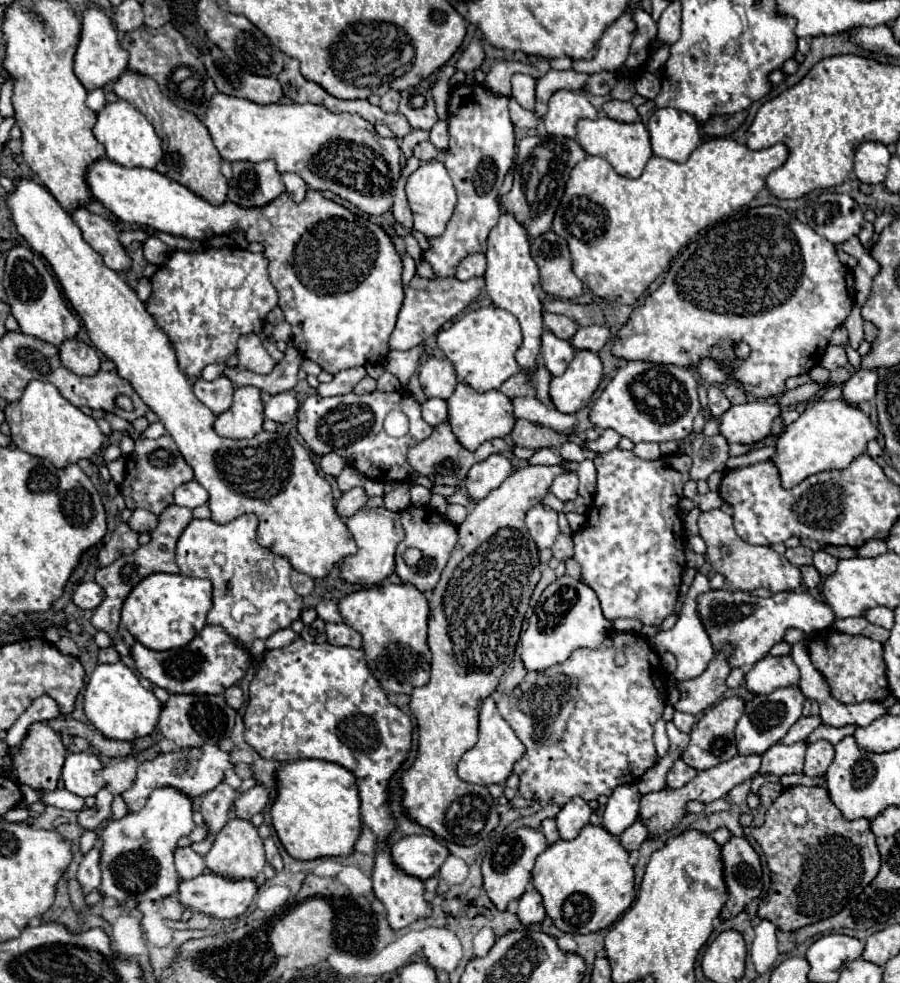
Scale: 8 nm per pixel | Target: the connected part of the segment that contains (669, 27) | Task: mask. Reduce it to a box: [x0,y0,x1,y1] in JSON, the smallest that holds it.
[658,1,682,45]

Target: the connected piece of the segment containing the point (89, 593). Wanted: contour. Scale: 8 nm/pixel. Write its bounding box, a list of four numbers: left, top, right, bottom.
[72,581,104,609]

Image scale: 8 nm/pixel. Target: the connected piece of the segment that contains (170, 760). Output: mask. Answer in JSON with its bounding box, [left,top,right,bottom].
[122,745,234,813]

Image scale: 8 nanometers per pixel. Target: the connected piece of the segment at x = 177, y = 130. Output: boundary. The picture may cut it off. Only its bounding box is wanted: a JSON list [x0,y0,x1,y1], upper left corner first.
[114,71,228,205]

